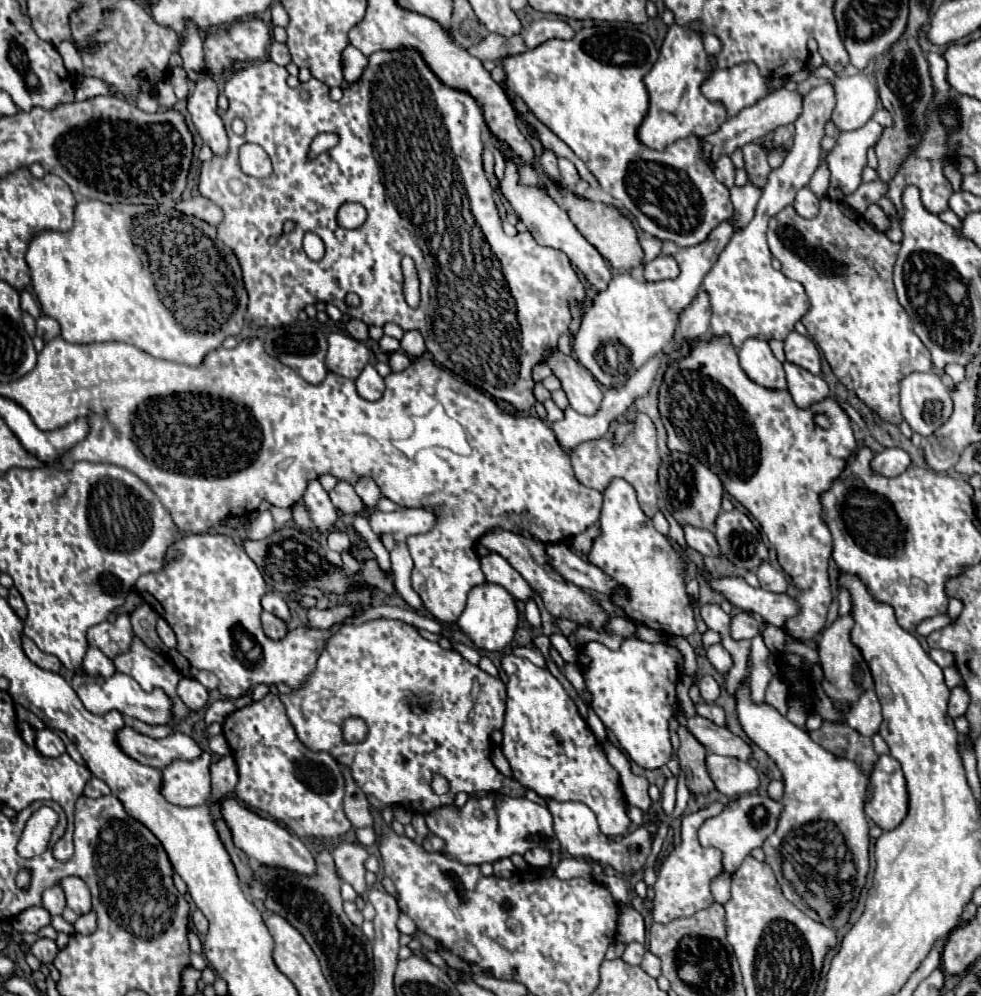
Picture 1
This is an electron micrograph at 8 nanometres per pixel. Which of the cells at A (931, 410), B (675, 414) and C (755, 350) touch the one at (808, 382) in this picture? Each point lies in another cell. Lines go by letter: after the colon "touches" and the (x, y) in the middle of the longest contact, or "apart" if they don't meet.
A: apart
B: touches (799, 406)
C: touches (785, 376)

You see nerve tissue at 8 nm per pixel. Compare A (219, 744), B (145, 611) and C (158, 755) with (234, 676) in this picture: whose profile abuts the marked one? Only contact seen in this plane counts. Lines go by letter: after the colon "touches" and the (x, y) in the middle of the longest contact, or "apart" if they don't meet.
A: apart
B: touches (152, 607)
C: apart

